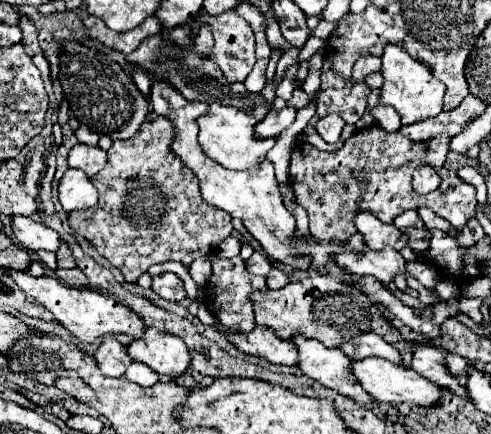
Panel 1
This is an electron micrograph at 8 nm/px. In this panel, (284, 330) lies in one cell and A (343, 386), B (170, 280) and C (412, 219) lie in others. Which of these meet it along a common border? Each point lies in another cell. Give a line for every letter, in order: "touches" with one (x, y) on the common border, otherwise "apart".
A: touches (314, 339)
B: apart
C: apart

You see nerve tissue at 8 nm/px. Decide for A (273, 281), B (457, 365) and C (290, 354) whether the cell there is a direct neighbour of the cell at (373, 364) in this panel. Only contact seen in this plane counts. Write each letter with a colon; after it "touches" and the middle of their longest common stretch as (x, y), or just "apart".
A: apart
B: apart
C: apart

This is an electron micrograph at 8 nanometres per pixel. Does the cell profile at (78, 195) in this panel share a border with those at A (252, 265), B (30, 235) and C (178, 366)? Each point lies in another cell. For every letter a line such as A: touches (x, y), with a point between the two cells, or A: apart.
A: apart
B: apart
C: apart

